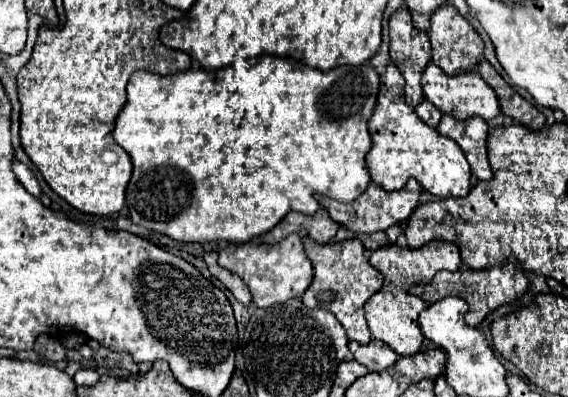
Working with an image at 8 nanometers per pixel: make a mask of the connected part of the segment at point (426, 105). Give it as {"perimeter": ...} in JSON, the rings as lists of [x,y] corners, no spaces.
{"perimeter":[[[426,98],[416,106],[416,114],[418,114],[424,122],[428,122],[428,126],[438,126],[438,122],[440,122],[440,118],[442,118],[442,112],[440,112],[432,102],[428,102]]]}

